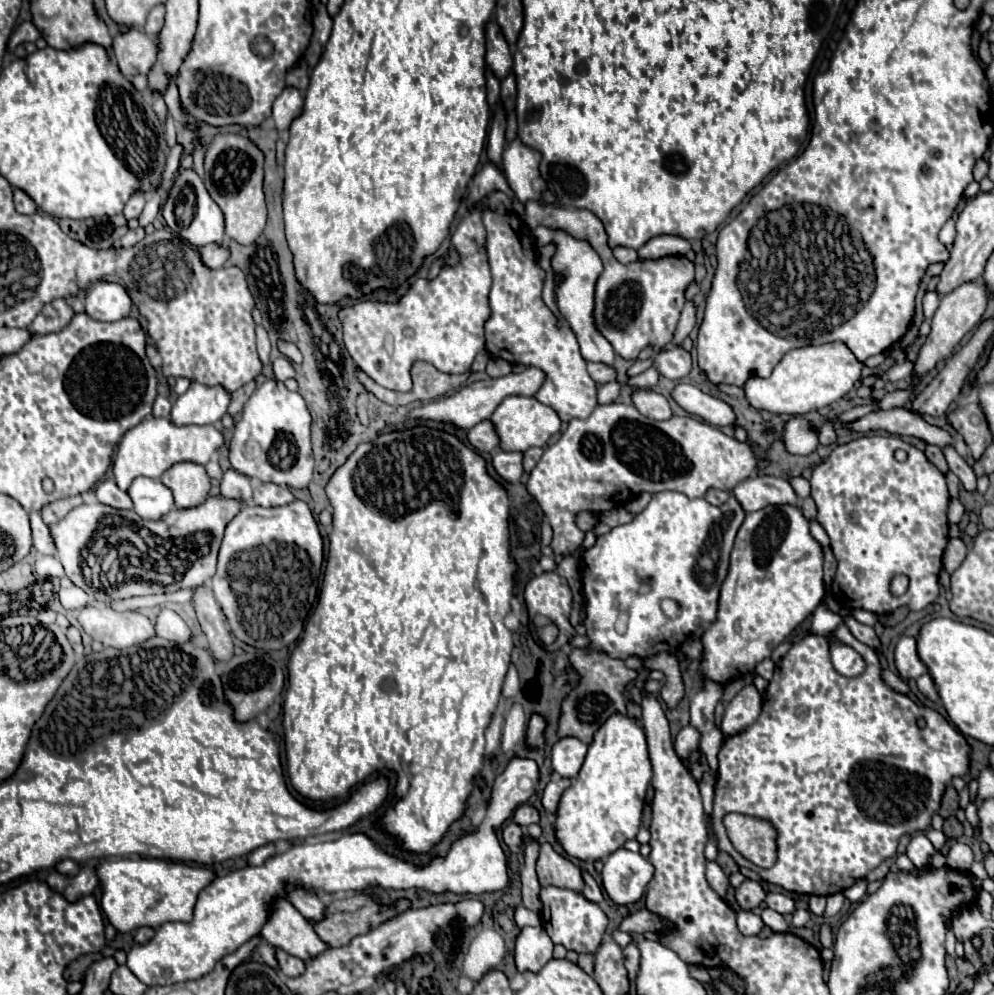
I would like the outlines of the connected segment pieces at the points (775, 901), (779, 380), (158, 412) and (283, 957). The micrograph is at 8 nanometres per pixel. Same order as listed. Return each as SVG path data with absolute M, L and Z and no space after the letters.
M768 893L766 897L766 905L782 915L786 913L794 913L794 899L788 897L788 895L782 895L782 893Z
M826 343L826 345L808 345L802 349L792 349L782 357L782 361L774 367L772 377L756 379L752 377L746 385L746 399L756 409L766 409L770 413L788 413L788 415L806 415L808 411L816 411L826 407L838 399L842 399L856 383L862 379L864 363L860 363L846 345Z
M158 395L158 397L156 397L156 401L154 401L152 415L154 415L154 417L164 417L164 419L168 419L168 417L170 417L170 409L172 409L170 401L168 401L166 397Z
M276 949L276 957L278 957L278 967L280 967L280 973L286 975L286 977L298 977L304 973L306 965L302 959L298 957L292 957L280 949Z

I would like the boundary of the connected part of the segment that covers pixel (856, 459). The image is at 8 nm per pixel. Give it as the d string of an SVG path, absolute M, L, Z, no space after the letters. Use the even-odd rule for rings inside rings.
M880 435L860 437L860 439L854 439L854 441L846 443L846 445L838 445L830 453L830 457L814 469L810 483L812 483L812 499L816 501L816 507L818 507L816 521L828 533L828 537L832 541L832 553L834 553L836 561L838 561L838 571L836 571L836 577L832 581L832 595L840 603L840 607L846 607L850 611L854 611L854 609L866 609L866 611L882 615L882 613L892 613L894 609L898 609L902 605L908 605L912 611L920 611L920 609L924 609L926 605L930 605L938 597L938 589L940 589L938 587L938 573L942 569L942 553L944 553L946 543L948 543L948 503L950 503L950 493L948 493L946 477L934 465L930 465L930 461L926 461L924 451L916 449L914 445L910 445L910 443L906 443L906 441L898 439L898 437L880 437ZM896 449L904 449L908 453L908 459L904 463L900 463L900 461L894 459L894 451ZM900 573L908 575L910 587L908 587L908 591L904 595L894 597L890 593L890 579L894 575L900 575Z

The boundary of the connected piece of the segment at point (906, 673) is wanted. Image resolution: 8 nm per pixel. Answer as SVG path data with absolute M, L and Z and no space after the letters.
M902 637L896 645L894 659L896 659L896 667L898 667L902 679L916 679L916 677L928 673L926 665L922 665L922 659L918 657L916 637Z

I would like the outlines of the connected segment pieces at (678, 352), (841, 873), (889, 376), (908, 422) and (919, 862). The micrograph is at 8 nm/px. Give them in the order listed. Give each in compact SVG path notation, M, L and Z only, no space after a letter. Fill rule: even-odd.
M668 347L654 355L654 365L668 379L682 379L690 373L692 357L682 347Z
M840 623L830 637L810 633L808 637L804 637L802 641L798 641L796 645L792 645L792 649L776 665L774 677L768 683L768 687L766 687L766 693L764 693L762 713L756 719L756 723L752 727L748 727L746 731L738 733L734 737L724 739L724 745L722 745L720 755L718 755L718 781L716 781L716 791L714 791L712 823L714 823L716 835L718 835L718 847L722 851L726 851L726 853L732 853L730 851L730 839L728 839L726 829L722 825L722 817L726 813L742 813L742 815L760 817L760 819L766 819L768 823L772 823L772 827L776 829L776 849L778 849L776 863L770 869L760 869L760 867L748 867L748 869L752 869L754 873L758 873L764 881L784 887L786 891L806 893L806 895L812 895L812 893L814 895L832 895L832 893L838 893L838 891L848 889L858 879L864 879L884 859L888 859L888 857L892 857L896 853L896 847L898 847L898 841L900 841L902 835L910 835L914 831L926 831L930 827L932 817L938 813L940 803L942 803L942 795L944 795L946 787L952 783L952 779L954 777L966 777L970 773L970 753L972 753L972 747L968 745L968 741L964 739L964 735L950 721L946 721L936 709L930 709L930 707L924 707L924 705L916 705L908 695L902 695L902 693L890 689L884 683L884 679L882 679L880 661L878 661L878 655L874 653L874 649L870 649L870 647L862 645L860 641L856 641L852 637L850 629L846 629L844 623ZM832 641L844 643L844 645L852 647L854 651L858 651L862 655L862 659L866 661L864 673L860 673L856 677L844 677L844 675L840 675L834 669L832 659L830 659L830 643ZM798 707L804 707L806 709L806 715L804 717L798 715ZM918 717L924 717L924 721L926 721L924 727L918 727L918 723L916 723Z
M906 361L906 363L900 363L900 365L894 365L890 369L888 369L884 373L877 374L880 379L884 379L884 381L892 381L892 383L896 383L896 381L900 381L900 379L906 379L908 375L910 375L910 371L912 371L912 361Z
M906 407L890 409L890 411L872 411L866 417L854 421L850 427L854 431L886 429L886 431L898 433L898 435L912 435L912 437L918 437L930 445L938 445L942 449L952 445L952 437L944 429L926 423L920 415L912 413Z
M920 833L920 835L914 835L914 837L910 839L910 845L908 845L906 855L908 855L908 859L916 865L916 869L926 871L926 869L930 869L930 857L932 857L934 851L936 851L936 849L934 849L932 843L928 841L928 837Z

